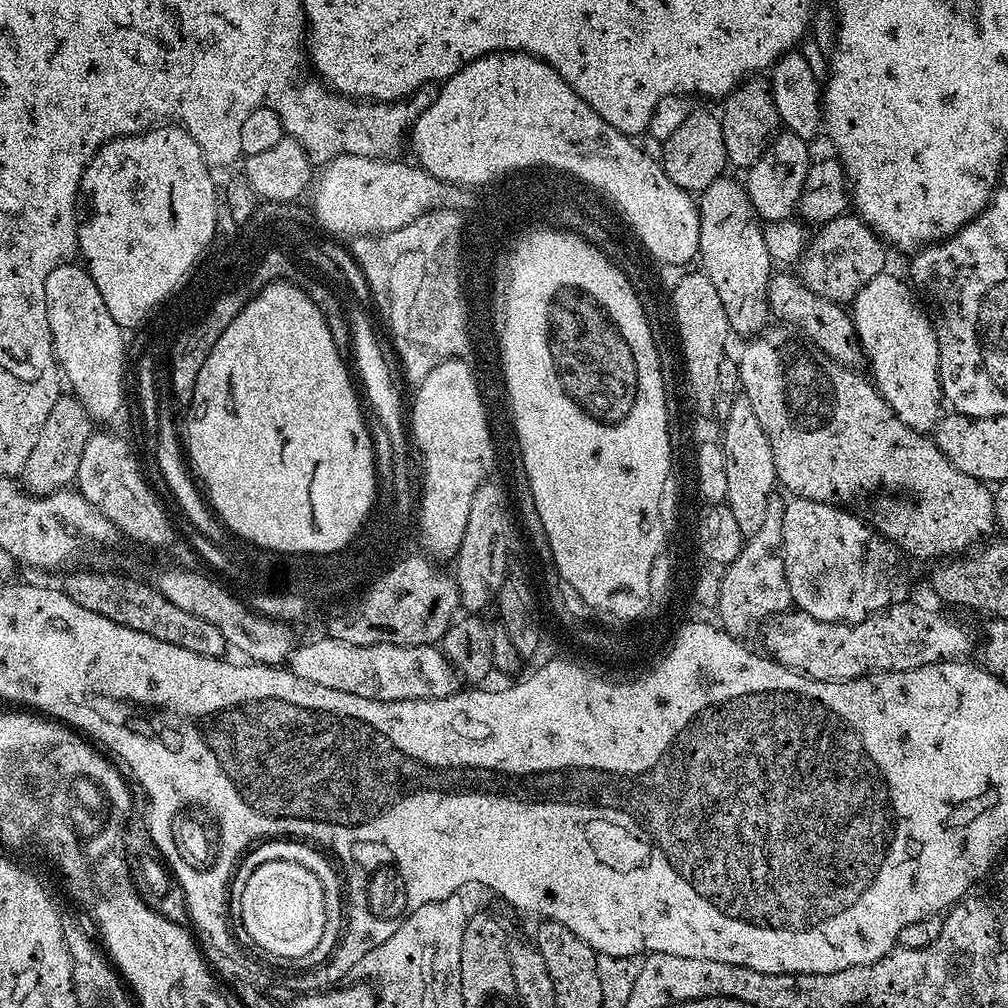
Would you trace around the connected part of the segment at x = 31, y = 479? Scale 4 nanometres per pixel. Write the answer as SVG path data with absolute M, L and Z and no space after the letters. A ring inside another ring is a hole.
M60 395L37 434L33 449L25 453L20 471L21 487L33 496L48 496L67 489L76 479L78 463L91 433L92 421L85 408L75 396Z

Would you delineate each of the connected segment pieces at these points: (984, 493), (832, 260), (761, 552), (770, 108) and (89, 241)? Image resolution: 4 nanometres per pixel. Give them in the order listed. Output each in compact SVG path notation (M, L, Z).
M783 322L769 323L761 332L745 339L743 344L744 349L741 350L740 356L738 355L742 396L743 399L750 402L755 416L758 417L758 423L762 426L762 430L766 430L770 450L774 454L777 481L786 491L792 492L788 494L802 500L823 500L828 502L833 498L837 501L856 500L863 492L876 492L879 488L884 492L897 492L900 496L884 496L873 506L873 521L871 520L871 523L876 531L881 536L885 536L887 540L891 540L900 549L901 553L907 554L909 557L911 557L910 555L917 556L920 560L932 560L931 562L939 561L941 558L955 558L977 547L981 541L991 537L997 531L996 501L993 489L985 481L974 478L970 474L962 474L962 470L958 470L949 462L944 451L936 444L935 439L929 438L922 432L913 432L910 426L906 426L902 422L902 418L898 418L898 414L894 414L892 407L876 391L876 385L872 383L871 379L864 377L863 380L856 373L856 370L853 370L849 365L839 364L831 360L825 352L818 350L818 346L812 340L809 340L807 336L793 328L791 324Z
M845 214L834 218L819 229L817 236L809 239L798 257L798 275L801 282L814 294L827 300L850 302L870 282L870 278L885 271L884 248L886 244L865 220L855 214Z
M772 495L766 506L766 519L753 536L747 537L738 554L727 565L721 578L720 621L724 631L741 634L751 624L759 625L793 607L790 582L786 582L786 562L782 542L782 514L785 501Z
M749 78L740 87L735 88L723 97L724 112L719 113L720 125L722 126L722 138L726 146L729 165L734 169L747 170L752 167L758 158L772 143L778 132L780 119L778 110L774 106L772 86L767 79Z
M164 122L159 126L154 126L146 132L139 132L133 136L120 136L116 140L106 142L98 151L96 157L89 162L84 171L84 177L80 183L80 196L88 203L88 213L83 213L82 219L78 224L78 252L84 256L83 267L92 275L94 286L98 286L98 294L102 294L102 302L106 302L106 310L110 310L114 322L118 322L120 327L131 330L135 324L140 324L148 316L148 311L160 308L158 301L164 292L172 287L172 284L179 280L180 274L192 263L192 258L204 247L208 236L212 231L212 189L208 182L207 172L204 165L200 163L199 152L191 141L190 135L186 130L172 122Z

